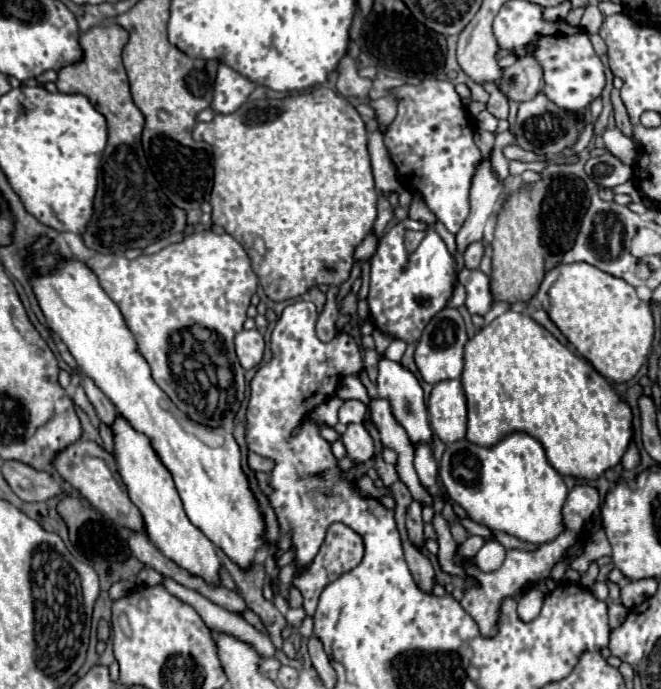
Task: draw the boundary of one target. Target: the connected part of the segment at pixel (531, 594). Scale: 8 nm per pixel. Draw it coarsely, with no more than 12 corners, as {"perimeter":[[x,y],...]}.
{"perimeter":[[537,589],[523,593],[517,607],[523,621],[533,621],[545,595]]}

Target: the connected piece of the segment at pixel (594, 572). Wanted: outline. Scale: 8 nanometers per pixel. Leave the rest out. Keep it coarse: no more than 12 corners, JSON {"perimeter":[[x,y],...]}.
{"perimeter":[[592,563],[580,584],[590,589],[597,579],[599,566]]}

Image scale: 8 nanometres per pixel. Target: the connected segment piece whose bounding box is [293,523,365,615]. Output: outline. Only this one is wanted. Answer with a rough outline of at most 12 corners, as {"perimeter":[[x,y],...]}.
{"perimeter":[[332,524],[309,567],[293,585],[303,593],[307,615],[321,591],[357,567],[361,535]]}

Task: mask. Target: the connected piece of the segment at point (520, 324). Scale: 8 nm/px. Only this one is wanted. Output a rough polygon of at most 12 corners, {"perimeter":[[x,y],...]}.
{"perimeter":[[523,313],[467,341],[467,439],[597,479],[633,413]]}

